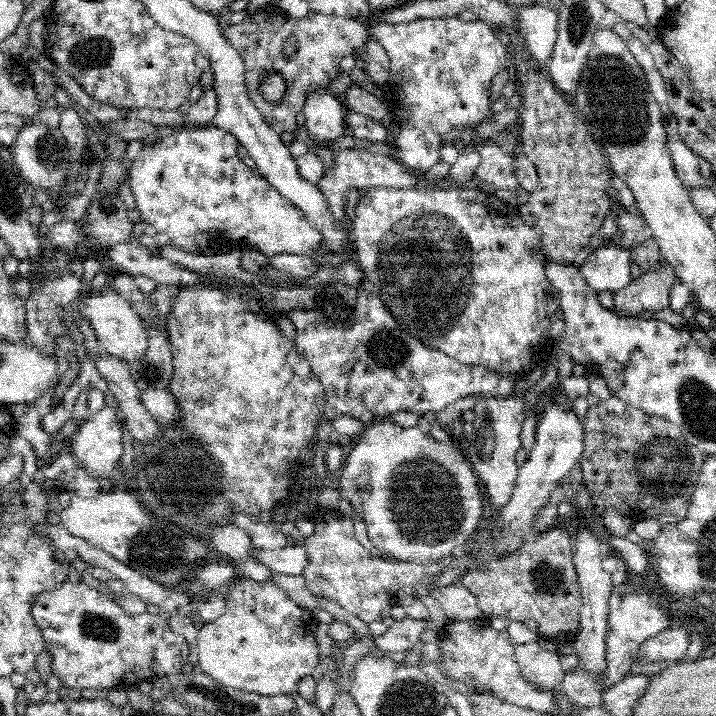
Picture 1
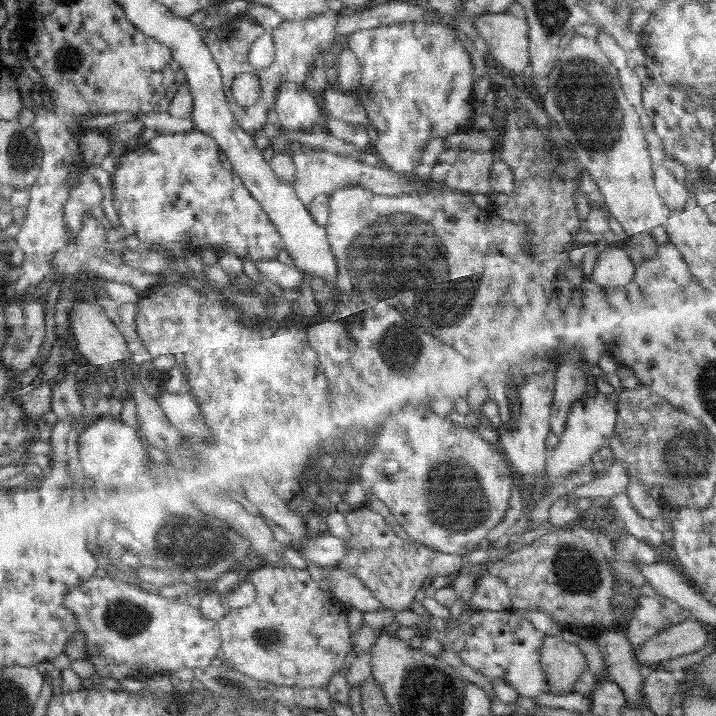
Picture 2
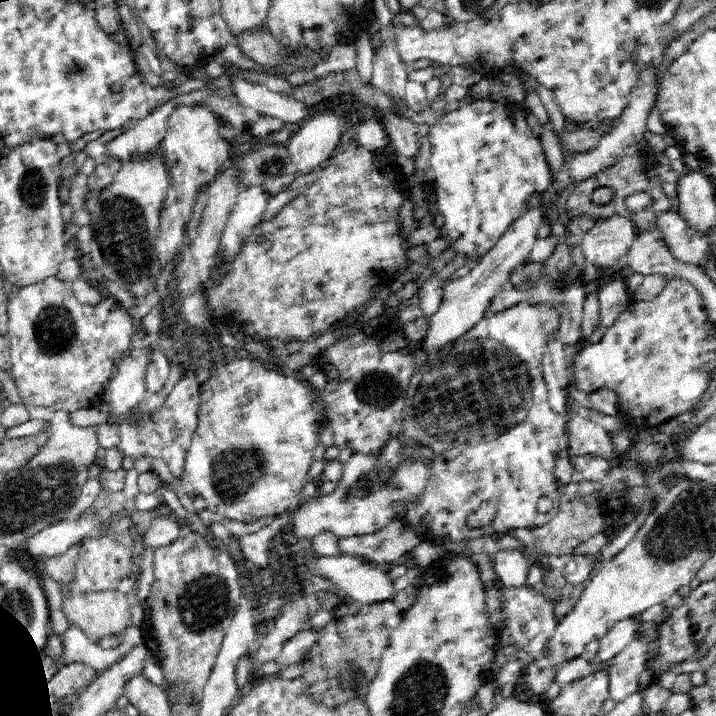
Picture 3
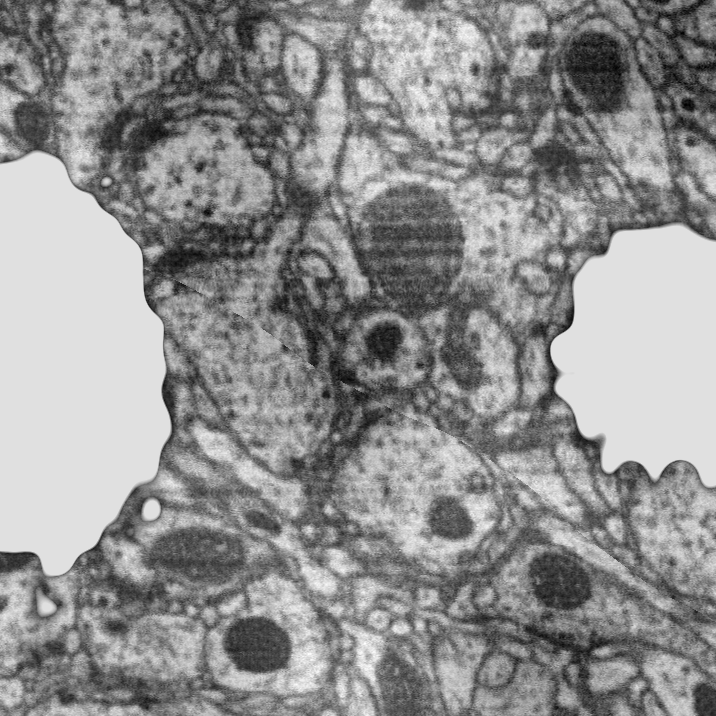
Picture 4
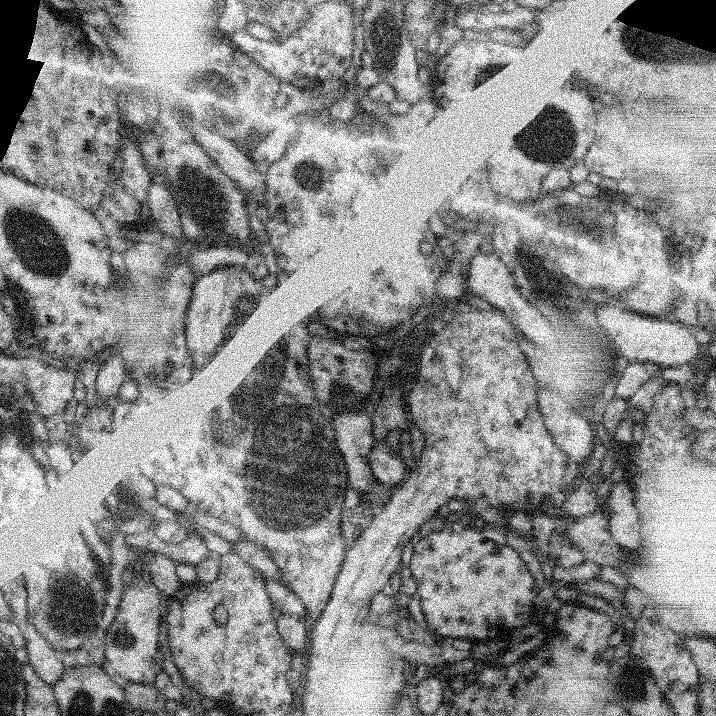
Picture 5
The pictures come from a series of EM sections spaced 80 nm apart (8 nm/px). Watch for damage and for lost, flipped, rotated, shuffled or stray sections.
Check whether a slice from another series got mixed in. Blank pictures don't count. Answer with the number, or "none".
none

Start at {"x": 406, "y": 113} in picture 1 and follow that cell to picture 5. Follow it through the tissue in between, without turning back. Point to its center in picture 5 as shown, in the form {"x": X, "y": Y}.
{"x": 244, "y": 665}

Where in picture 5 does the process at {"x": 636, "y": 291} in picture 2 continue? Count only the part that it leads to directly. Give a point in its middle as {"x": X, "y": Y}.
{"x": 53, "y": 386}

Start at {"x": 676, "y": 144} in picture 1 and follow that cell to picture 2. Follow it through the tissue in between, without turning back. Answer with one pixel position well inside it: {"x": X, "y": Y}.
{"x": 676, "y": 196}

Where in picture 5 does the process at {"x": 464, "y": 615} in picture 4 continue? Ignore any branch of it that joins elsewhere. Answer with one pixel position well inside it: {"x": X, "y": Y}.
{"x": 272, "y": 147}

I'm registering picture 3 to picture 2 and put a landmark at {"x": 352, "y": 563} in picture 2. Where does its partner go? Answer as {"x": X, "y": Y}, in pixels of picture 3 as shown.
{"x": 145, "y": 388}

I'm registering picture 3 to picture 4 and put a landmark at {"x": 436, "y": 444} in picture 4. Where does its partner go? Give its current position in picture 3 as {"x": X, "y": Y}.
{"x": 301, "y": 445}

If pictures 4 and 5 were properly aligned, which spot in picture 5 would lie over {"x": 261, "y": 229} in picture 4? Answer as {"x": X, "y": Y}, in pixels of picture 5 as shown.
{"x": 432, "y": 515}

